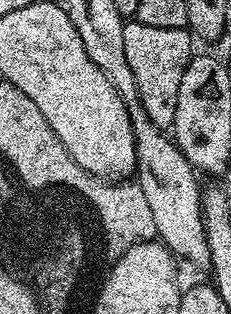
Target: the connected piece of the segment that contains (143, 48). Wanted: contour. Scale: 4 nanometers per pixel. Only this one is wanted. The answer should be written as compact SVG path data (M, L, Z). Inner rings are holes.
M134 21L124 22L123 28L125 58L129 60L129 69L133 69L141 105L145 105L145 113L149 113L149 121L153 121L153 125L171 129L176 116L182 74L193 56L192 32L187 29L153 29L153 25L141 25Z

